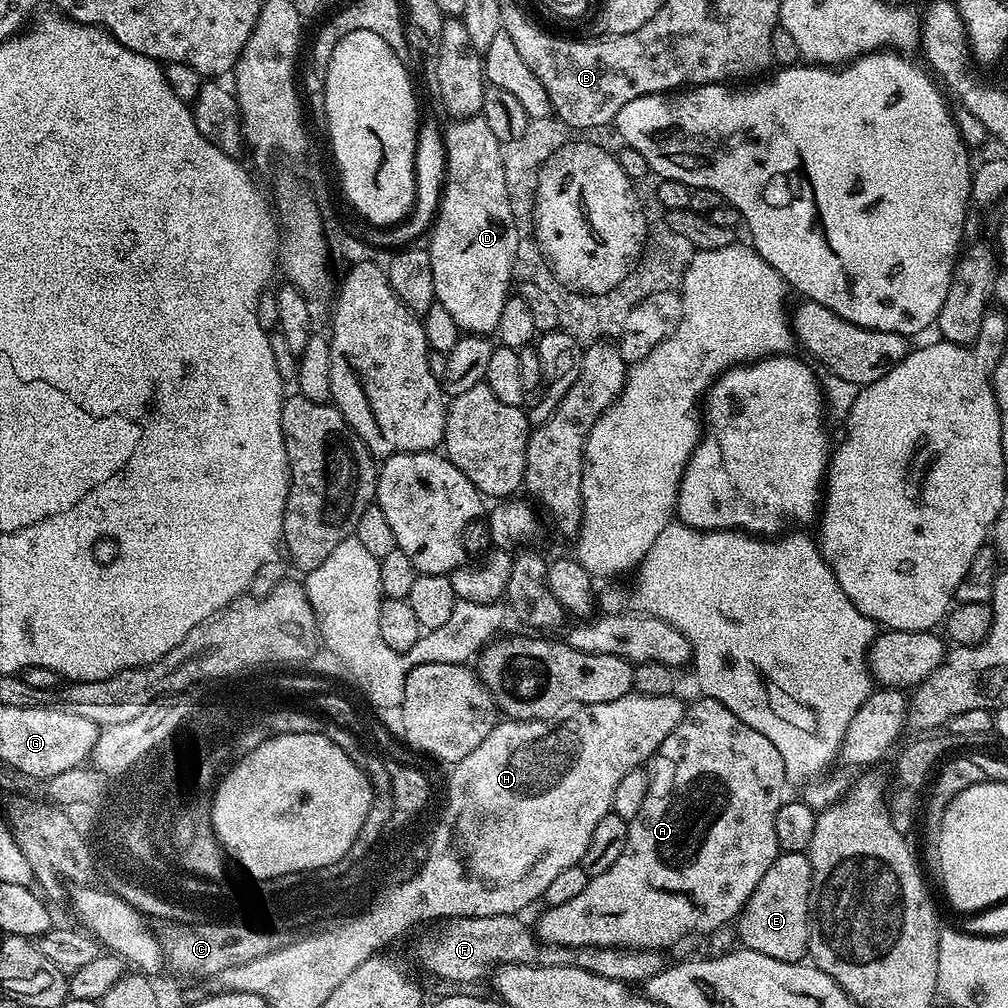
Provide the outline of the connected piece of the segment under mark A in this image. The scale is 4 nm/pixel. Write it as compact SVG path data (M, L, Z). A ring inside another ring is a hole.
M700 698L697 704L689 703L684 709L684 721L671 734L664 739L662 746L658 746L656 755L650 761L650 779L648 781L648 793L646 802L642 802L642 810L632 820L628 821L628 837L626 838L626 850L618 857L618 862L606 870L606 874L598 874L589 879L586 890L576 895L571 902L562 902L562 906L553 908L545 907L540 916L540 928L538 936L550 946L561 948L634 948L637 950L653 950L652 948L668 948L671 944L679 942L683 936L691 932L712 932L723 924L728 924L737 919L744 910L744 904L754 894L754 886L762 882L762 874L770 870L777 856L780 855L778 837L774 835L774 817L778 810L789 799L788 793L790 781L786 774L786 766L782 762L782 754L770 738L758 734L746 722L742 722L733 712L726 710L722 702Z

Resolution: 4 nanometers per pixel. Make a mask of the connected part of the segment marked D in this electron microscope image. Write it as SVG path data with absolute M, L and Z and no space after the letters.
M465 116L451 121L452 125L443 129L443 138L445 144L445 154L447 156L446 183L443 185L442 195L440 197L439 211L435 215L434 223L430 228L430 237L432 241L426 244L430 254L430 266L434 270L434 294L436 303L446 306L446 310L458 322L461 333L464 334L492 334L495 333L498 326L498 318L502 314L502 306L508 301L510 289L508 283L512 280L512 267L516 264L516 251L521 251L522 245L518 242L518 230L514 230L514 218L510 210L510 198L508 197L508 187L506 186L506 174L504 173L504 163L502 154L504 149L498 138L490 131L490 126L486 126L484 117Z

